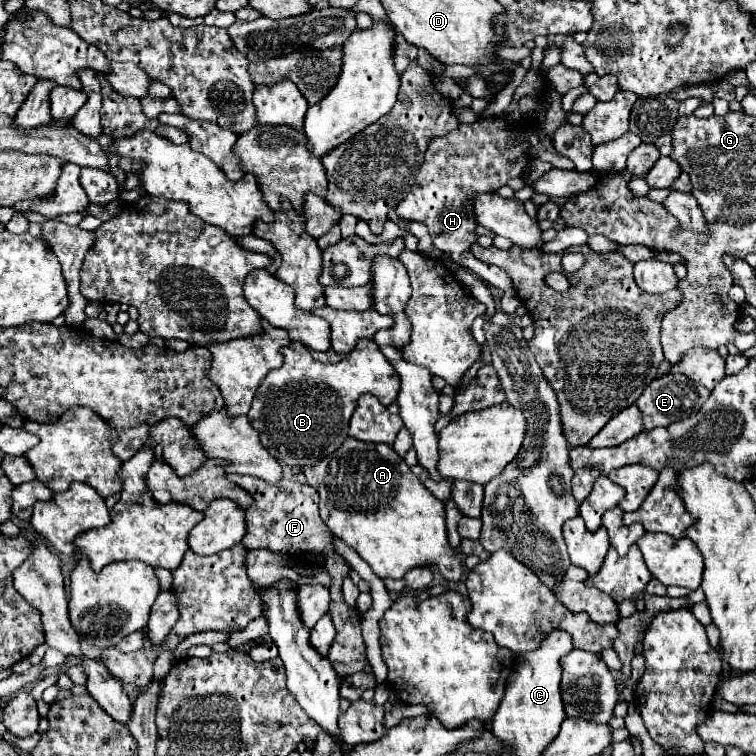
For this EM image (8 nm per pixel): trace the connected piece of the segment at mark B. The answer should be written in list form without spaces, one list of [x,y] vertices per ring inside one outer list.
[[[372,339],[358,341],[356,347],[342,361],[334,365],[324,365],[316,361],[310,355],[310,351],[300,343],[290,343],[288,347],[282,349],[282,355],[284,355],[282,367],[268,373],[268,377],[262,381],[260,389],[256,391],[248,419],[252,427],[260,433],[262,445],[272,453],[272,457],[276,457],[284,465],[306,467],[306,465],[312,465],[316,459],[320,459],[324,451],[332,451],[340,447],[348,437],[348,423],[362,395],[370,393],[386,407],[392,405],[398,397],[400,377],[396,377],[396,371],[392,369],[392,365],[380,353],[378,345]]]

